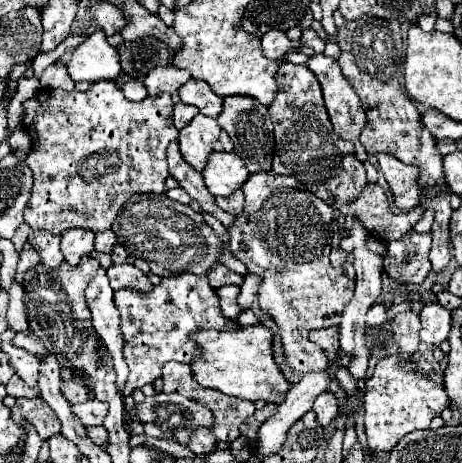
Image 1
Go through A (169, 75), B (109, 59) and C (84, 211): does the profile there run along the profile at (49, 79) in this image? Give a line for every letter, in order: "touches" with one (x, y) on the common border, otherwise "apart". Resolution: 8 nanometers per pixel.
A: apart
B: touches (69, 74)
C: touches (57, 89)

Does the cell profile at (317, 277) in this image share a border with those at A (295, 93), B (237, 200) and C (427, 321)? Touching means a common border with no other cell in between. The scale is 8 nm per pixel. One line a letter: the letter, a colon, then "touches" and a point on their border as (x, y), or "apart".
A: touches (305, 187)
B: touches (243, 202)
C: apart

